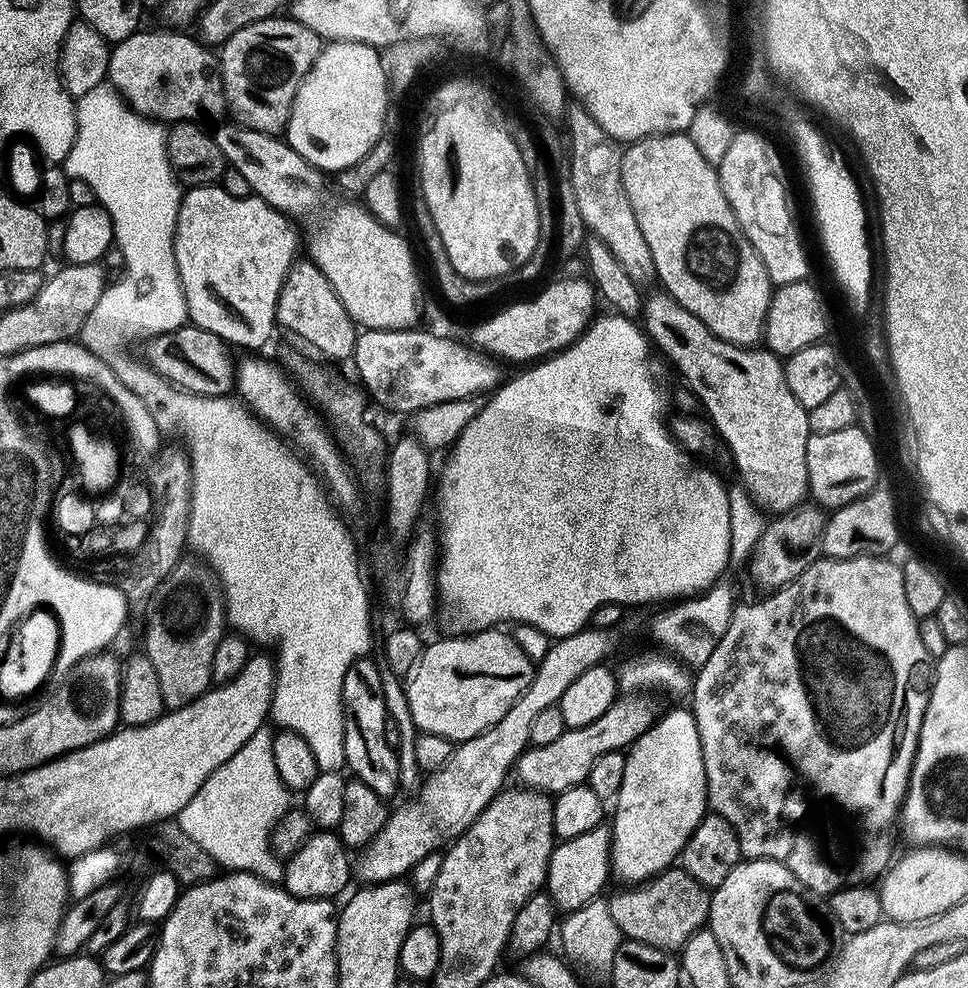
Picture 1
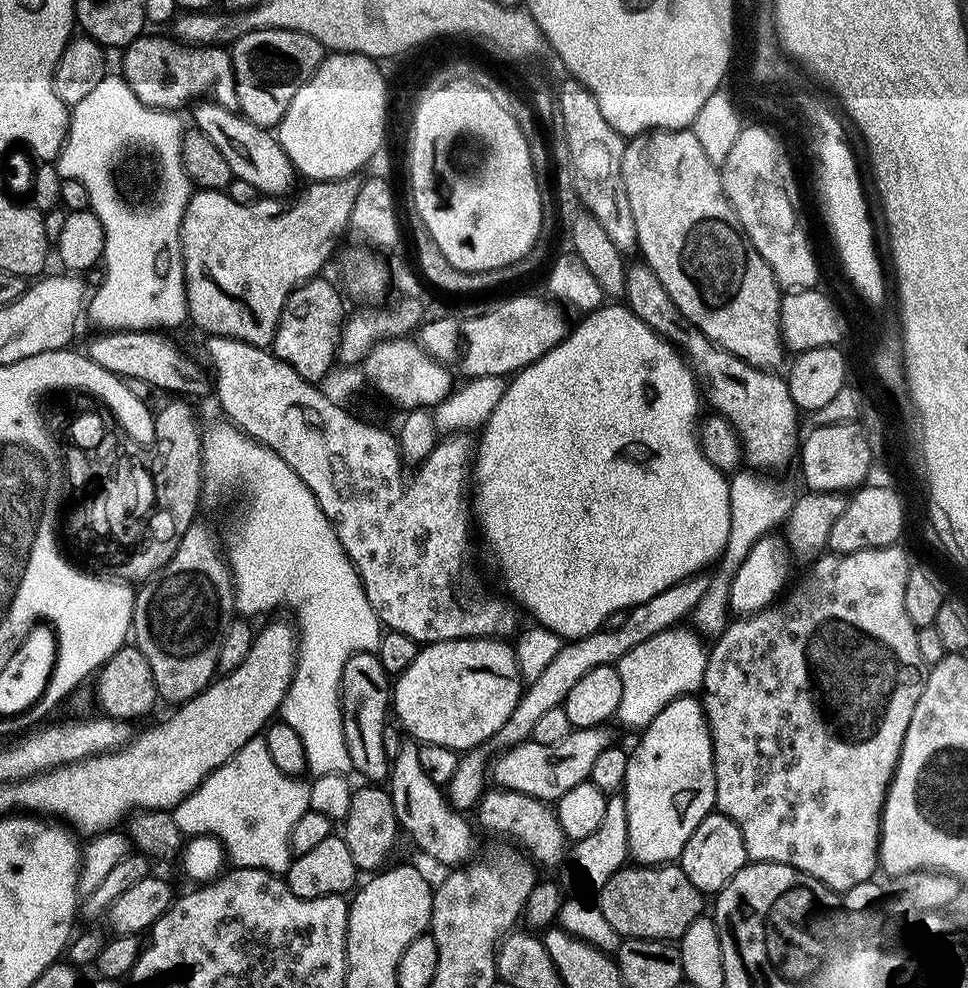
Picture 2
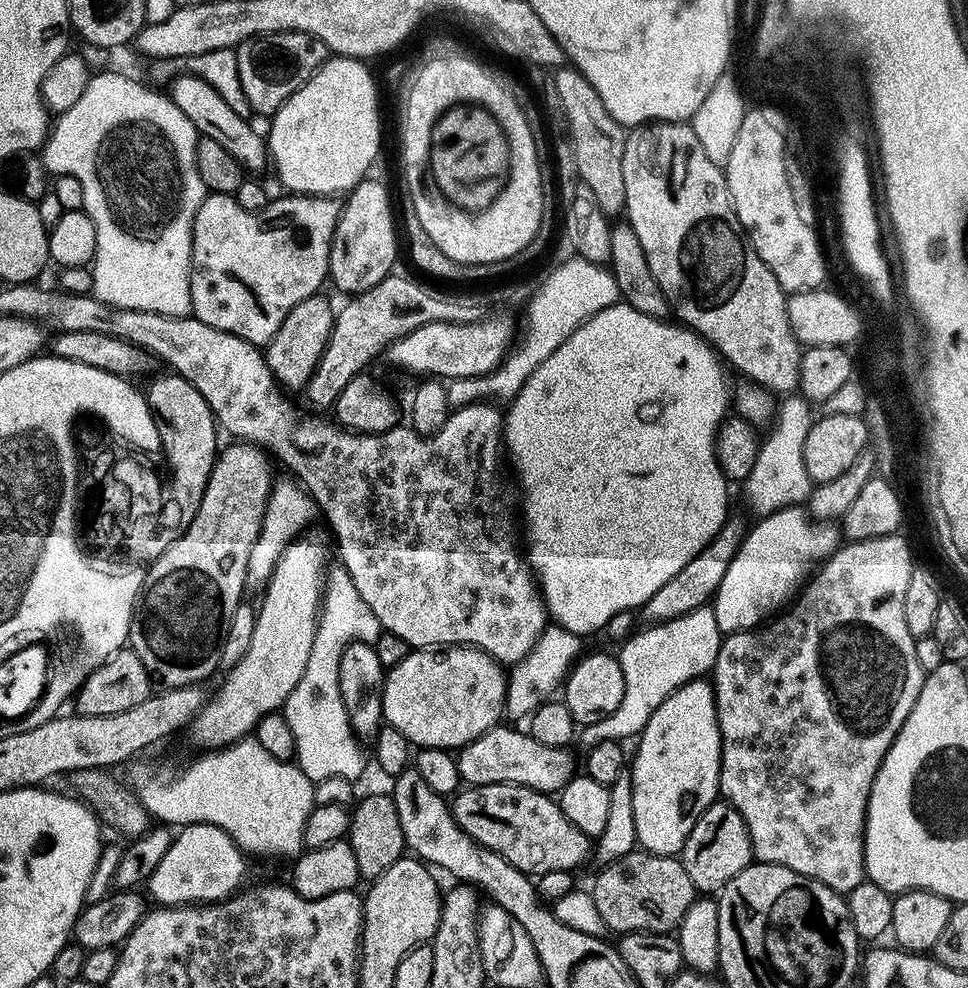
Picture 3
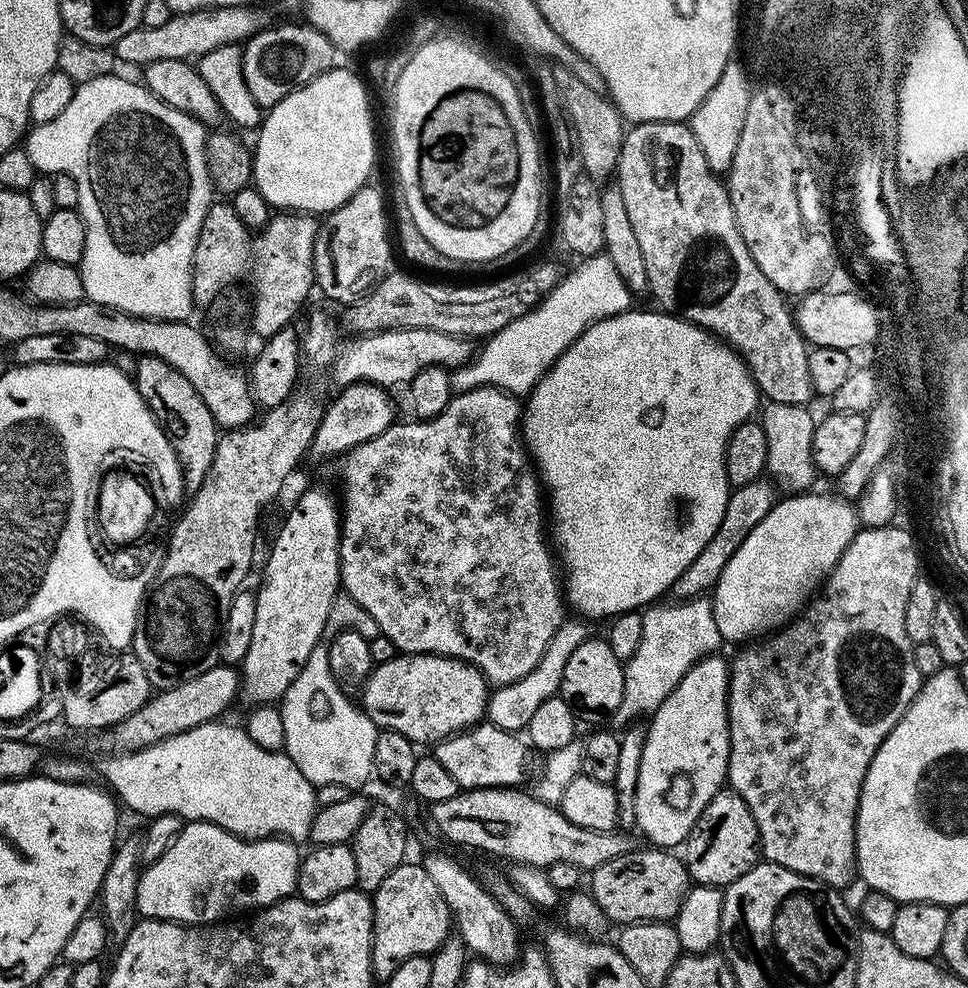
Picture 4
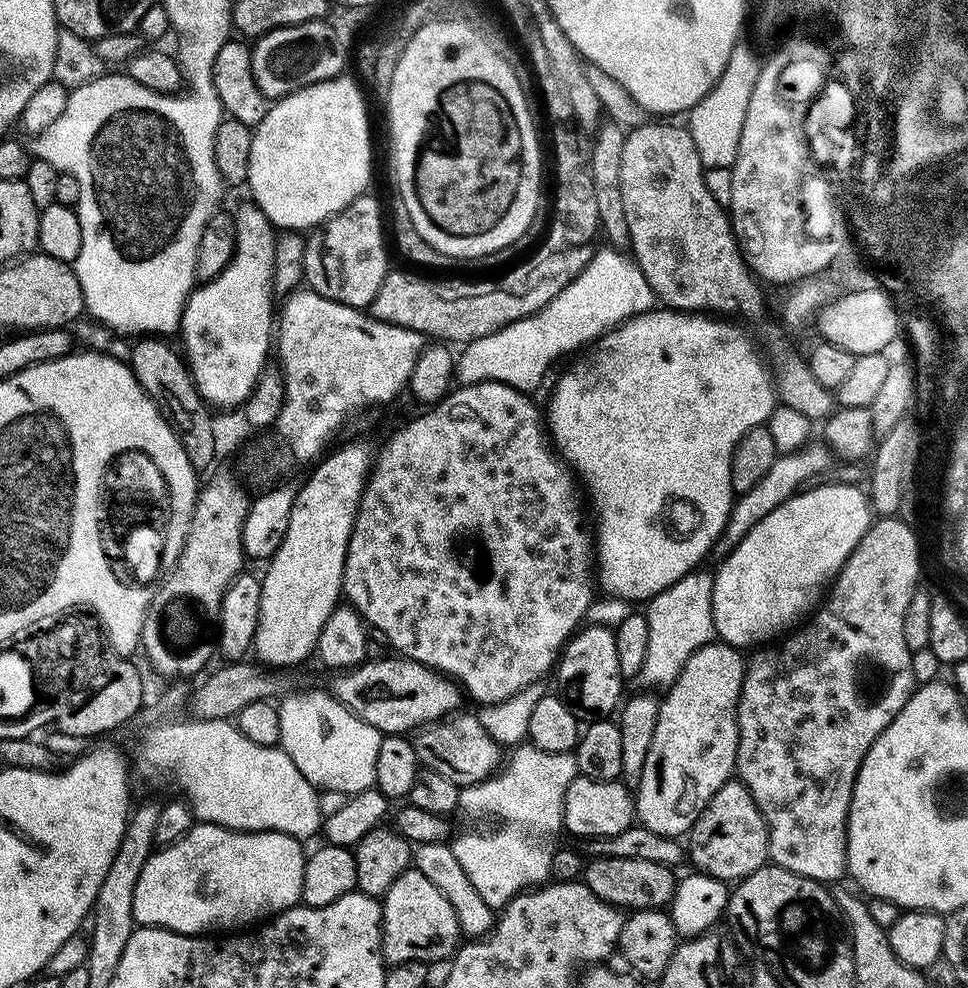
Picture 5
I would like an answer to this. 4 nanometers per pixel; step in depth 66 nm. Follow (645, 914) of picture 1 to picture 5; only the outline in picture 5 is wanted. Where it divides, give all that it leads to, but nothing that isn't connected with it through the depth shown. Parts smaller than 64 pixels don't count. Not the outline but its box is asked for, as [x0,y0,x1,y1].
[583,856,678,910]

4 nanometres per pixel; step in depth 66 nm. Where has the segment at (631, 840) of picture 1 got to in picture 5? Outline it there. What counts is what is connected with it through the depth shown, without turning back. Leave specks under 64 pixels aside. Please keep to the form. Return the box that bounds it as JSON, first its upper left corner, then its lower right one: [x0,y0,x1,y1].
[634,642,745,838]

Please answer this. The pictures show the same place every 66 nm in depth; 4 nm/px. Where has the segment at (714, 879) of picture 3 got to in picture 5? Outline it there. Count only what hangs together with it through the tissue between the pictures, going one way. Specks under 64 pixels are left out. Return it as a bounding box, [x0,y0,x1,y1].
[686,778,769,882]

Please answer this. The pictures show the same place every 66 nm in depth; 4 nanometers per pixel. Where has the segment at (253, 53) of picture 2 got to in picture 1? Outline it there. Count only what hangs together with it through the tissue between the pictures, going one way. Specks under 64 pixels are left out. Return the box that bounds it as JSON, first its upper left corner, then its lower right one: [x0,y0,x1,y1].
[218,14,321,133]

